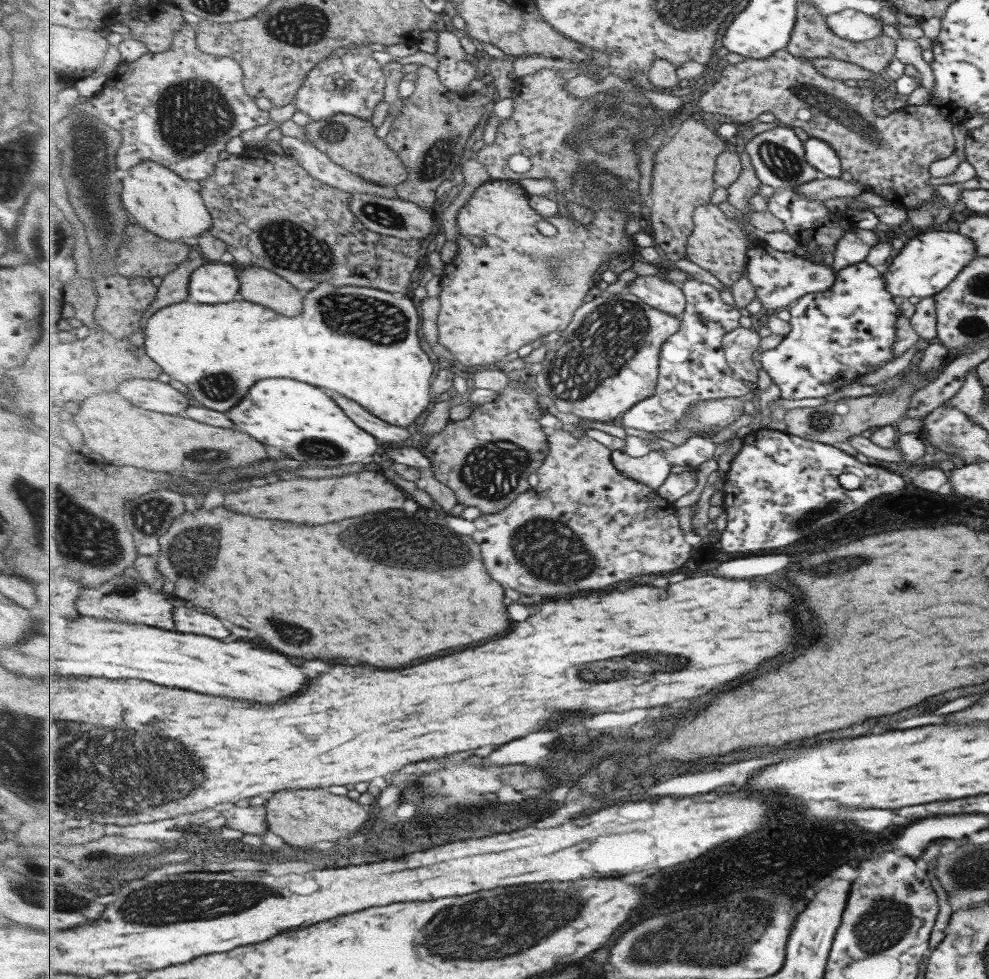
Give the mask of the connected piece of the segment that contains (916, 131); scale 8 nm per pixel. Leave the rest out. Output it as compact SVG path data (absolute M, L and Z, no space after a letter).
M783 49L772 54L770 58L745 58L741 63L725 66L718 80L708 86L700 96L698 107L705 116L729 116L737 123L747 124L754 123L761 114L771 112L784 125L798 126L805 130L808 136L825 140L835 151L842 170L849 172L852 180L859 181L866 190L881 196L889 205L907 210L931 204L931 188L937 182L932 181L929 175L929 164L953 154L952 125L936 108L922 102L910 102L884 117L874 115L873 110L879 98L880 93L873 86L843 85L842 81L819 74L808 60L796 58L789 50Z

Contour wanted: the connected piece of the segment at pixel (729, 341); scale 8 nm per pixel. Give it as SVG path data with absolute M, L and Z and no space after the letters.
M740 325L723 337L723 348L731 368L738 378L747 383L759 380L761 365L758 362L758 355L761 337L762 335L751 327L743 328Z

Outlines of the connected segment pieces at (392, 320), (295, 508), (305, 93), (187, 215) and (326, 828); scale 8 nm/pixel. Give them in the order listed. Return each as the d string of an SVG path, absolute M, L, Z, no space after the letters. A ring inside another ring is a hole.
M321 282L305 296L303 312L295 318L275 314L275 310L245 299L215 306L187 300L161 308L147 320L144 327L146 353L171 379L189 386L203 407L218 412L229 412L235 408L259 380L293 378L333 390L357 402L384 422L409 428L409 424L413 424L427 410L434 392L431 380L435 374L435 364L431 362L429 352L421 346L419 310L413 304L411 295L406 293Z
M363 472L353 476L341 478L295 478L295 480L281 480L267 486L251 486L251 490L227 494L225 508L239 510L245 514L255 514L257 518L279 518L291 522L311 522L311 524L327 524L339 522L347 518L357 518L371 512L381 510L401 510L407 496L399 490L391 480L377 472Z
M344 51L339 58L329 57L313 67L303 86L297 91L295 108L313 121L323 121L343 113L353 117L371 120L375 108L385 100L385 71L381 62L377 62L369 53Z
M147 160L127 171L122 179L122 200L124 208L137 224L169 241L196 241L197 237L209 233L213 218L207 210L199 188L175 173L171 167Z
M283 789L274 792L265 803L269 828L291 846L311 847L315 842L342 842L357 832L369 816L367 807L347 795L331 794L326 789Z

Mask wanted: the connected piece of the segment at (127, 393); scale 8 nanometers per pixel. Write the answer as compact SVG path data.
M133 378L119 384L117 392L140 408L167 415L184 417L190 408L190 398L159 380Z

